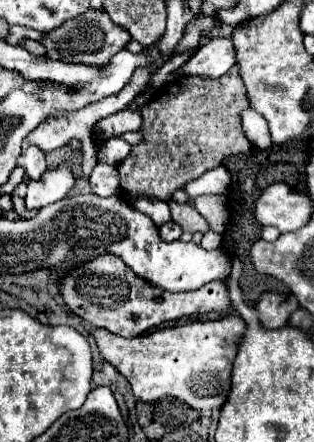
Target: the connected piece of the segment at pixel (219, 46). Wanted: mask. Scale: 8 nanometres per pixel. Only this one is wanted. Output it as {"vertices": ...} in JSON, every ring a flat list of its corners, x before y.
{"vertices":[[231,38,209,40,209,44,201,46,201,48,203,50,199,50,197,54,194,54,177,71,180,75,218,78,223,76,223,74,227,74,229,68,235,64,235,52,233,52]]}

